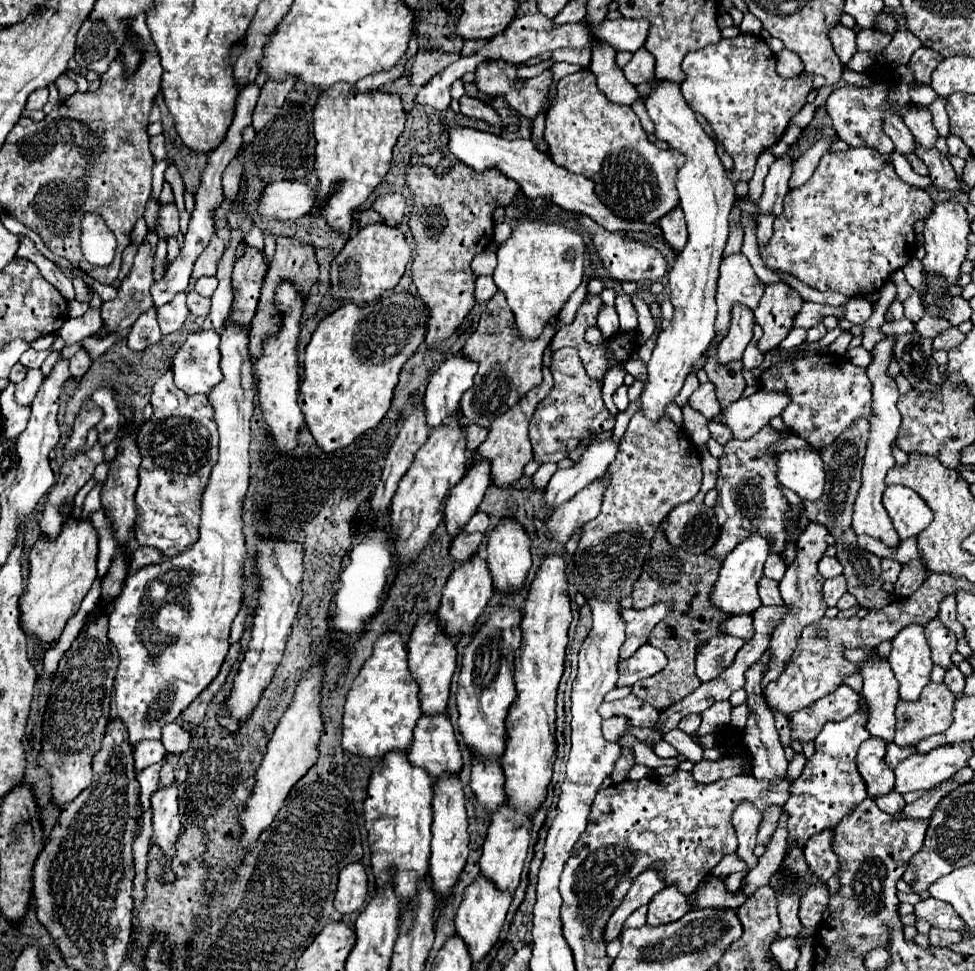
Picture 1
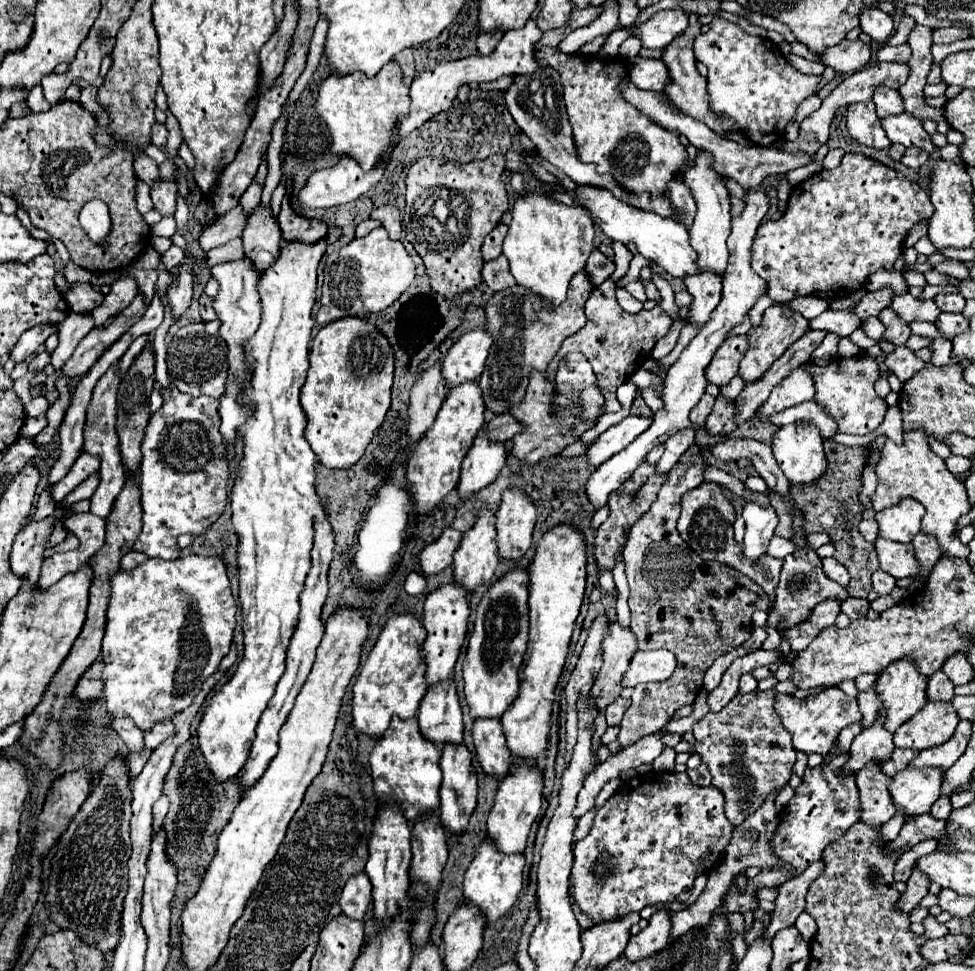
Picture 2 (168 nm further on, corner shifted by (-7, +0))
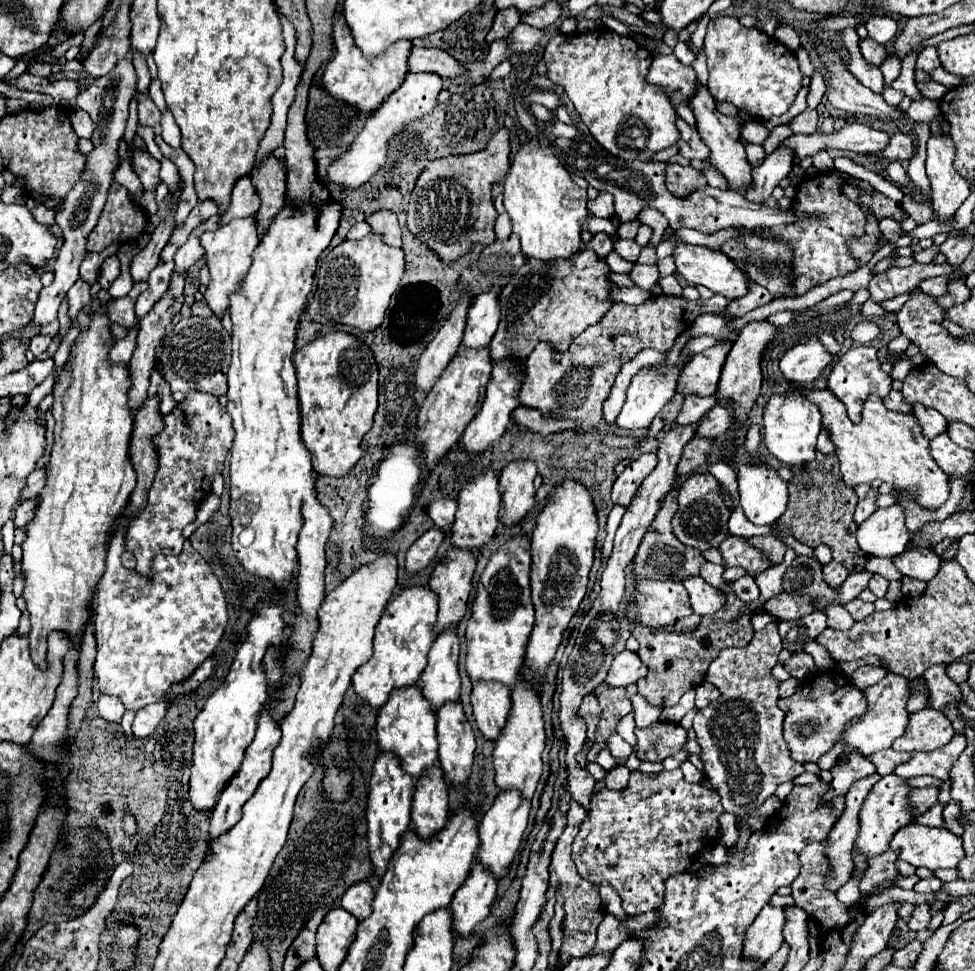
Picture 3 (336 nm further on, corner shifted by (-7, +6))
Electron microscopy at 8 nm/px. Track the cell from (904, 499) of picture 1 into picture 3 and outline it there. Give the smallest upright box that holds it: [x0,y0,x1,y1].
[855,503,911,555]

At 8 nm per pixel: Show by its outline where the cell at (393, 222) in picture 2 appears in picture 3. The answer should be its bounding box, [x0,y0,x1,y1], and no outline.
[365,211,401,247]

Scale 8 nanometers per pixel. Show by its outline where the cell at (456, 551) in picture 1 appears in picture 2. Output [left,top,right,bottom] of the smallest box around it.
[419,529,461,575]

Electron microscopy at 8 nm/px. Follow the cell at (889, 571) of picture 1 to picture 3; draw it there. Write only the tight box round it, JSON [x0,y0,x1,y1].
[869,575,889,597]

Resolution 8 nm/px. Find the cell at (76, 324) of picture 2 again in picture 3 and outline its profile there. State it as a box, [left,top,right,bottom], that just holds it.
[67,277,91,319]

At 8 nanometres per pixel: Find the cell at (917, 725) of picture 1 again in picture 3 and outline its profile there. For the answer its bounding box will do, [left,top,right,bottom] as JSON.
[895,709,955,751]

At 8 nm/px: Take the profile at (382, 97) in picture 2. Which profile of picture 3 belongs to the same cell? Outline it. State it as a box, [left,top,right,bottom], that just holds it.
[323,13,413,113]

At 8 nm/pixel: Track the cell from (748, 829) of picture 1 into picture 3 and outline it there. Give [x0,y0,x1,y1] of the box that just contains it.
[693,623,805,815]

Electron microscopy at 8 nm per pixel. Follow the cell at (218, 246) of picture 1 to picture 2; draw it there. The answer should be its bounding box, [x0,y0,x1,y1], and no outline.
[199,205,245,253]

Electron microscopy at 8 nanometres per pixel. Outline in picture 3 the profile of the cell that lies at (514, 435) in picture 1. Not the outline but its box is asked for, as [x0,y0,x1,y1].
[519,295,727,429]

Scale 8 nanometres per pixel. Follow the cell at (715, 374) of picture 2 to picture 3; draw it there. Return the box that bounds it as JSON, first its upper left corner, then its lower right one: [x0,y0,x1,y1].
[677,343,731,395]

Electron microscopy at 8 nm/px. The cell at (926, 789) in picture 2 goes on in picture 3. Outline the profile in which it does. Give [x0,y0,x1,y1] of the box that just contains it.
[853,775,913,861]

